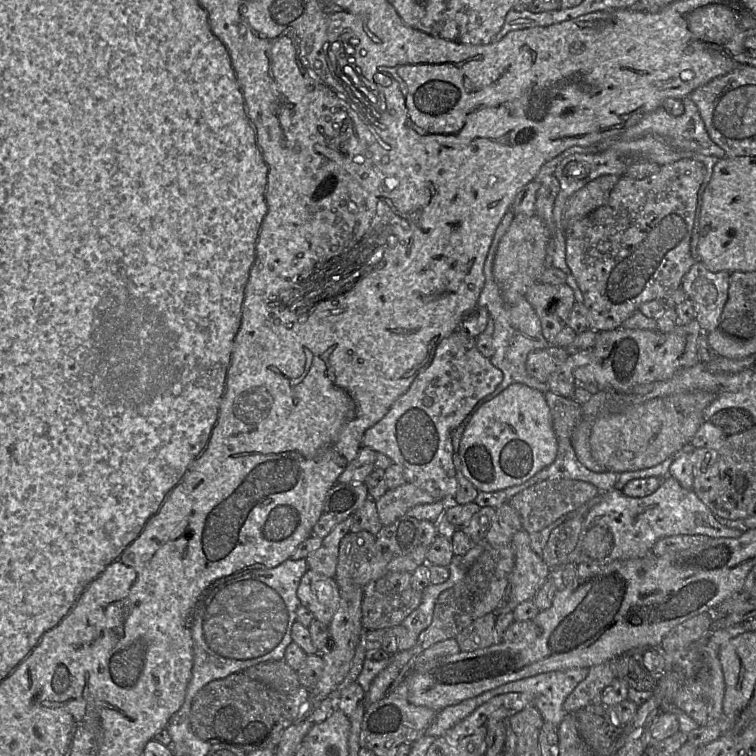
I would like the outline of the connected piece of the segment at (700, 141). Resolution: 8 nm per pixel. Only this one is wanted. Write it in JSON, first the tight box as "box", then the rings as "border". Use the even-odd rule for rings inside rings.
{"box":[618,96,726,159],"border":[[[687,96],[682,99],[684,112],[680,116],[672,116],[659,107],[655,111],[646,114],[638,124],[627,129],[618,137],[621,141],[636,141],[650,137],[666,145],[672,152],[694,152],[706,156],[714,156],[718,159],[725,158],[726,154],[709,137],[704,122],[700,116],[699,109],[692,99]]]}

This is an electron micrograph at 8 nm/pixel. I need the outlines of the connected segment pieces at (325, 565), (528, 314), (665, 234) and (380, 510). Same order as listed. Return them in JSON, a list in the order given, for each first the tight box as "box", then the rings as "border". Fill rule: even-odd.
[{"box":[306,515,353,577],"border":[[[350,515],[323,538],[322,545],[306,557],[308,569],[327,577],[335,577],[340,542],[350,532],[352,524],[353,515]]]},{"box":[452,208,549,453],"border":[[[510,208],[503,216],[500,224],[495,231],[492,244],[489,248],[488,255],[484,263],[485,284],[478,298],[478,305],[487,309],[491,319],[493,319],[494,322],[494,332],[491,337],[495,353],[490,358],[490,361],[493,366],[495,366],[502,372],[503,380],[491,394],[481,399],[473,407],[471,412],[452,433],[452,447],[453,452],[455,453],[459,453],[459,444],[461,441],[460,438],[462,437],[463,431],[465,430],[465,427],[467,426],[473,413],[477,411],[479,406],[484,405],[486,402],[498,396],[508,386],[514,383],[521,383],[528,385],[529,387],[538,389],[543,393],[549,390],[549,386],[546,382],[538,381],[537,379],[528,375],[526,371],[526,359],[528,354],[533,350],[545,349],[549,346],[548,341],[543,337],[540,320],[536,315],[534,309],[531,307],[531,305],[527,302],[525,298],[521,298],[514,305],[508,305],[504,301],[499,287],[493,277],[492,267],[497,247],[501,238],[507,231],[513,217],[514,214],[512,212],[512,209]]]},{"box":[566,158,705,332],"border":[[[682,158],[662,166],[659,172],[642,179],[622,176],[611,190],[609,198],[604,205],[600,206],[584,218],[573,222],[566,228],[566,263],[583,295],[583,304],[587,308],[589,330],[600,332],[619,328],[627,318],[638,311],[643,303],[652,300],[663,300],[672,292],[680,288],[684,275],[695,263],[695,260],[691,255],[691,240],[694,229],[697,195],[704,180],[704,175],[705,167],[701,162],[692,158]]]},{"box":[375,482,435,526],"border":[[[406,482],[394,489],[388,489],[375,503],[379,520],[386,526],[404,516],[412,507],[435,501],[428,492]]]}]

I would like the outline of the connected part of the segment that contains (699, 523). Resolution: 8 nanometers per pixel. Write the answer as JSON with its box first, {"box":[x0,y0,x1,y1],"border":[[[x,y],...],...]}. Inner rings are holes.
{"box":[474,438,743,566],"border":[[[571,438],[557,439],[557,456],[553,463],[546,466],[526,482],[494,492],[479,491],[474,502],[480,507],[497,508],[507,503],[513,496],[544,480],[557,478],[589,482],[596,486],[602,499],[584,516],[579,538],[574,549],[563,558],[561,566],[567,563],[589,563],[604,566],[615,560],[642,558],[651,553],[653,545],[661,538],[675,535],[705,535],[710,538],[738,538],[743,532],[723,526],[714,517],[711,510],[698,498],[693,490],[687,490],[672,476],[669,467],[673,457],[642,470],[618,472],[594,472],[585,467],[576,457]],[[648,477],[662,478],[661,485],[652,494],[645,497],[626,496],[622,489],[633,479]]]}

